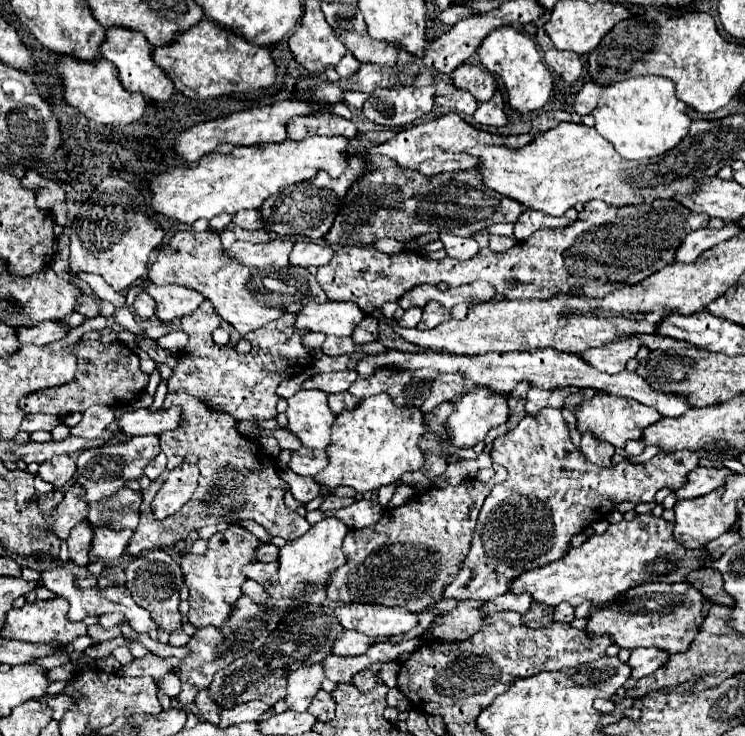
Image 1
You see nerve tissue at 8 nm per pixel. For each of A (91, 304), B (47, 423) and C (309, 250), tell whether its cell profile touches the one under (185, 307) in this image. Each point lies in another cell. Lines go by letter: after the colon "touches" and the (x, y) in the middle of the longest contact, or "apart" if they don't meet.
A: apart
B: apart
C: apart

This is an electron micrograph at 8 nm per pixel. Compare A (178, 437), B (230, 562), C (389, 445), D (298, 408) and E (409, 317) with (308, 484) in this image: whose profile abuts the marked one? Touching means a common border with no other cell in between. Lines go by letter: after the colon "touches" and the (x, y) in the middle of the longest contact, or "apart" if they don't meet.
A: touches (284, 480)
B: apart
C: touches (319, 483)
D: apart
E: apart

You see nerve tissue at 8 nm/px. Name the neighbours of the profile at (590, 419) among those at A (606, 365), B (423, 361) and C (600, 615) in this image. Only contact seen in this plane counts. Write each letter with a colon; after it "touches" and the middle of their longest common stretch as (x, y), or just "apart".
A: apart
B: touches (630, 398)
C: apart

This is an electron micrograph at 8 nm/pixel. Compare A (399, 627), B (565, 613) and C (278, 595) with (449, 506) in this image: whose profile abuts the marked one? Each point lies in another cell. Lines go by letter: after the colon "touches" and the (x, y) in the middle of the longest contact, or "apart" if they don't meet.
A: touches (378, 603)
B: apart
C: touches (336, 567)

